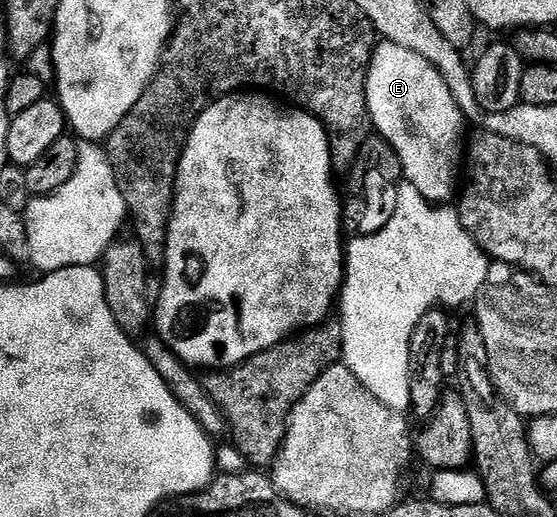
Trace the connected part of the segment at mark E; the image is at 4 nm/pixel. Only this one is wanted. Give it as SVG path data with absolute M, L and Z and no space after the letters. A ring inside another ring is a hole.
M381 42L373 50L365 93L372 127L397 152L404 179L430 204L448 205L459 188L467 121L439 70L403 46Z

